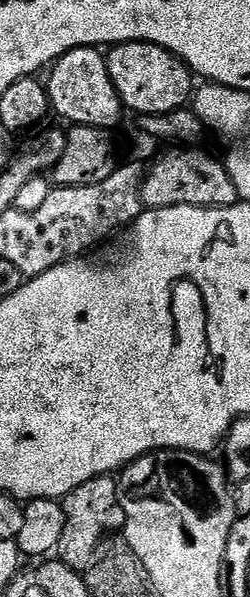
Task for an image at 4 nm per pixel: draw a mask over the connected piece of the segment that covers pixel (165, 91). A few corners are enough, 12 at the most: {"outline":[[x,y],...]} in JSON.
{"outline":[[155,44],[113,45],[108,74],[139,117],[191,103],[195,77]]}

